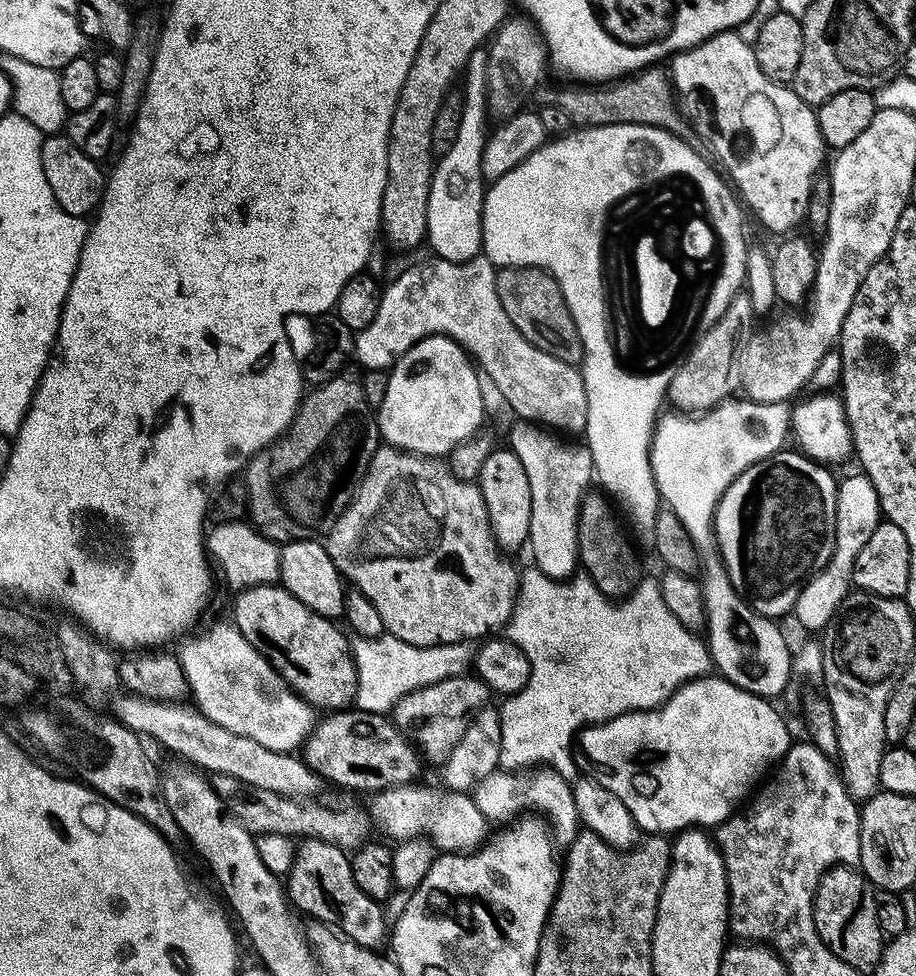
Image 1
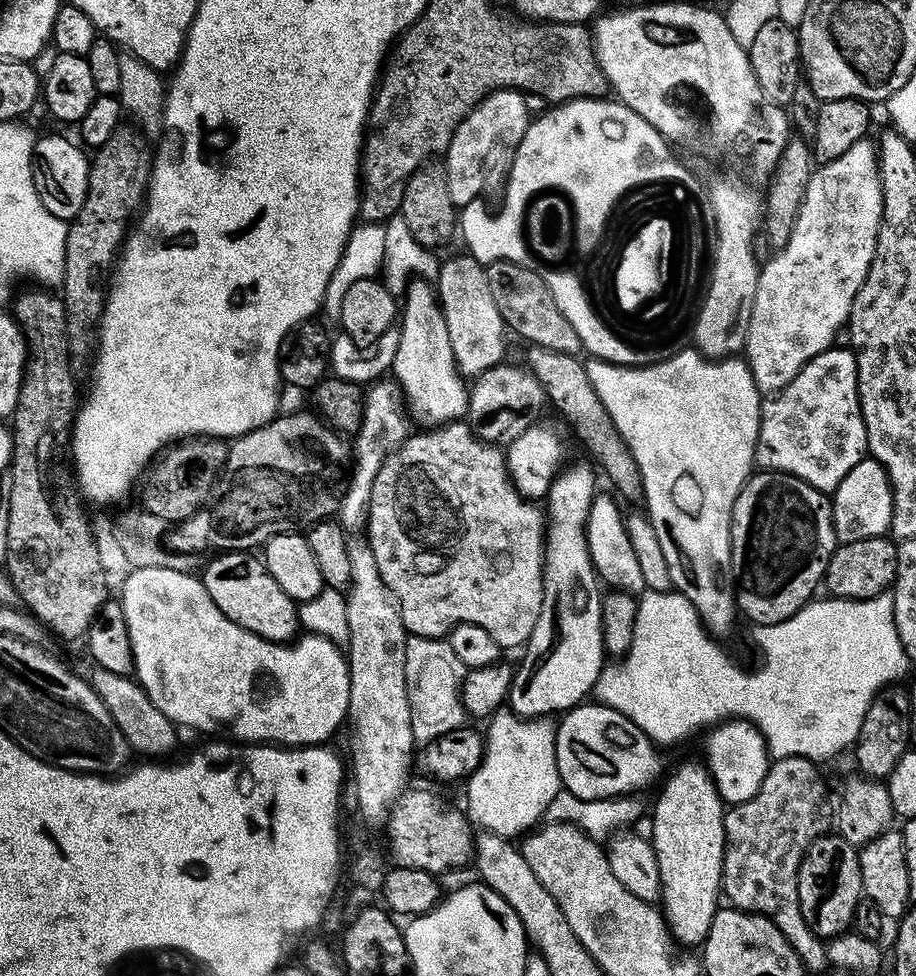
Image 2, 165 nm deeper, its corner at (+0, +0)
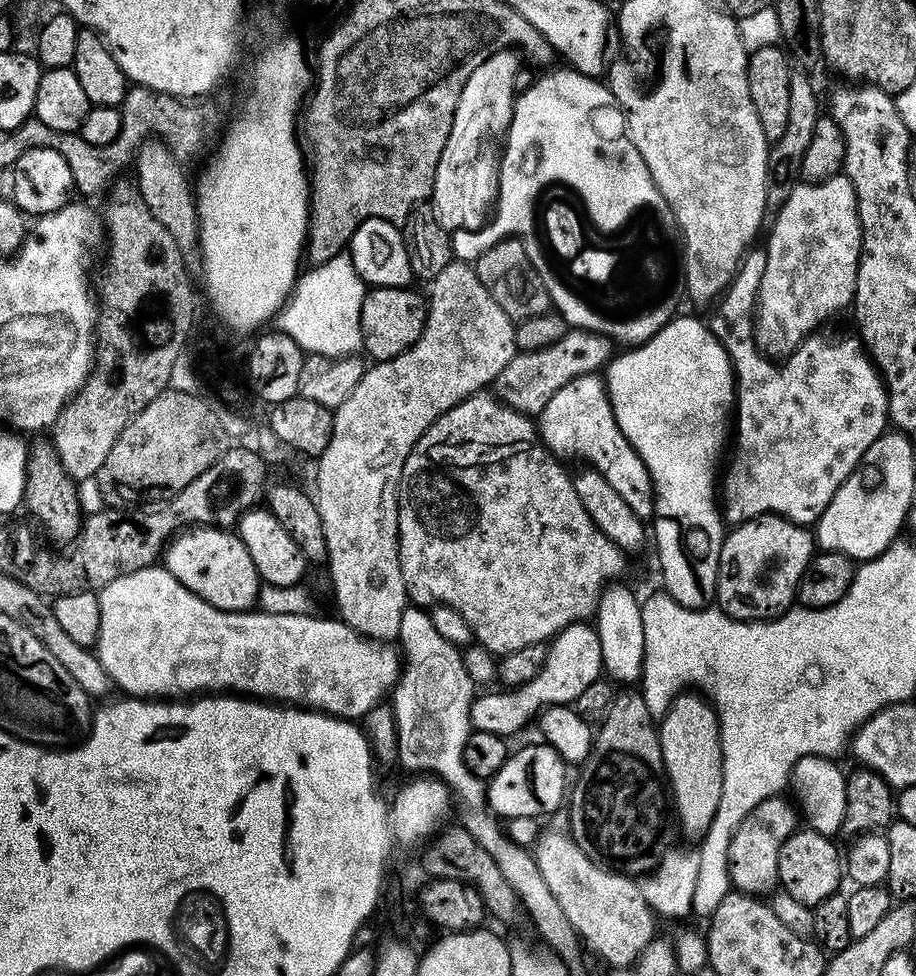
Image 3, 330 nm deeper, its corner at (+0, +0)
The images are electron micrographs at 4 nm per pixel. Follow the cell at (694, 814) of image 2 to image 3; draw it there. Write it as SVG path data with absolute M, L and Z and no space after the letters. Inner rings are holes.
M685 690L679 696L672 699L672 705L668 708L658 724L660 733L660 749L662 758L666 766L666 774L670 791L672 793L672 803L678 821L678 828L681 833L688 836L700 838L714 822L714 814L718 810L718 802L722 798L722 746L720 745L720 719L716 717L716 710L703 695L692 690Z

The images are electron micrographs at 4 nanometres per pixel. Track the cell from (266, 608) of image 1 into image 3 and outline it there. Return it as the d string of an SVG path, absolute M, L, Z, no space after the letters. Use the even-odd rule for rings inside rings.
M193 526L179 533L164 549L162 564L186 590L218 610L247 612L257 607L262 581L250 559L250 550L246 550L235 531Z

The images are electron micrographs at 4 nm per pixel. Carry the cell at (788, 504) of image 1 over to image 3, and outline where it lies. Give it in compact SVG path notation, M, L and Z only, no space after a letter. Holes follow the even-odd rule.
M771 514L743 520L725 535L722 542L715 603L733 620L775 620L793 607L796 588L813 555L814 536L805 525Z

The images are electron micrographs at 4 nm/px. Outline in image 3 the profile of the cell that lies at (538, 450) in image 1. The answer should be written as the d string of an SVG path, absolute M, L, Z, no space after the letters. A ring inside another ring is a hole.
M586 622L572 624L557 633L549 643L546 662L528 683L494 694L477 695L472 701L470 718L475 731L512 737L542 710L550 706L571 705L603 673L601 642L596 629Z

